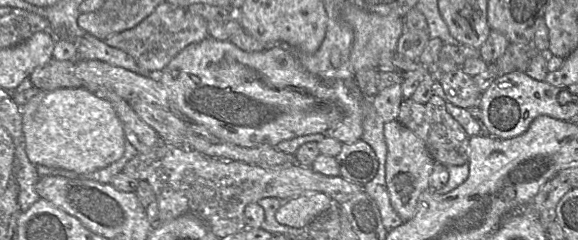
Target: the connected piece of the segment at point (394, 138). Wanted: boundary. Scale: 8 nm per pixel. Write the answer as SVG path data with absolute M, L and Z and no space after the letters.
M397 119L385 123L384 136L387 144L386 185L394 210L405 222L415 215L419 196L429 188L430 175L436 161L423 140Z

